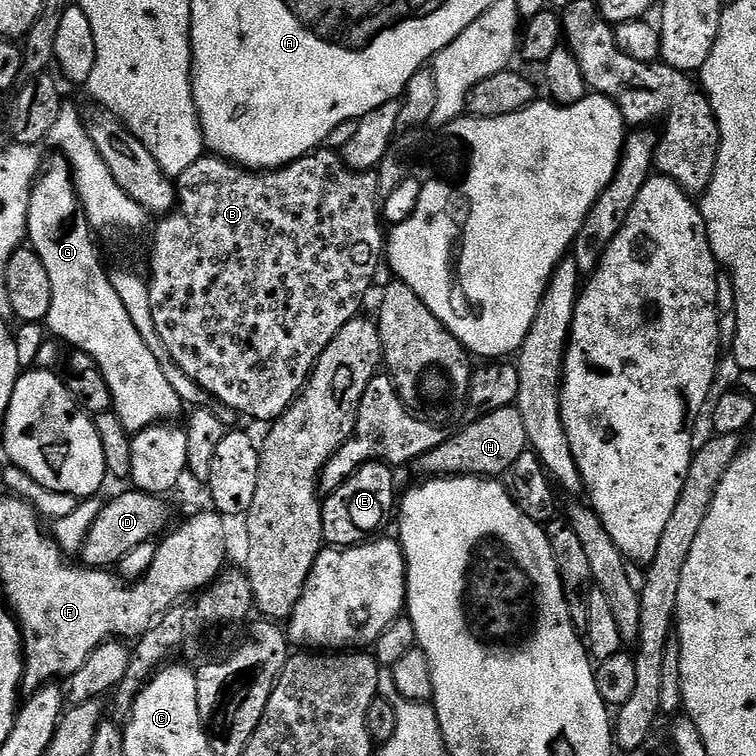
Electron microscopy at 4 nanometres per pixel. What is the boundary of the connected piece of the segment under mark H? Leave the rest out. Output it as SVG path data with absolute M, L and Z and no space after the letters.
M516 407L494 410L485 416L476 416L473 424L465 426L461 432L449 435L442 446L434 446L430 454L422 454L414 461L414 468L428 478L446 476L478 476L481 478L500 478L510 465L516 461L518 454L529 451L526 438L526 422Z

